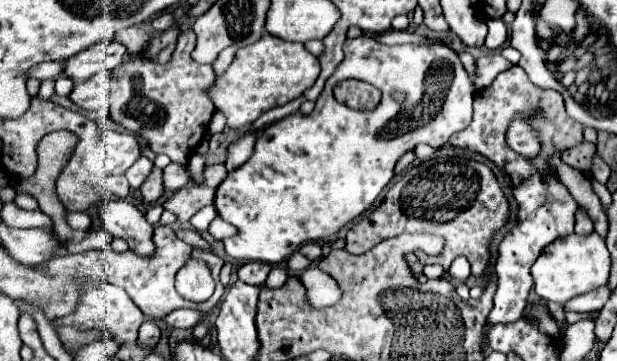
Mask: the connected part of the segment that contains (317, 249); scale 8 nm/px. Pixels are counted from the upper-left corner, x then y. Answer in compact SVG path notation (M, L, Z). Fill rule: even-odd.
M315 242L301 246L301 250L299 250L299 252L301 252L305 258L309 258L311 262L315 262L315 260L319 260L319 258L323 256L323 252L321 252L321 246L319 246L319 244L315 244Z

